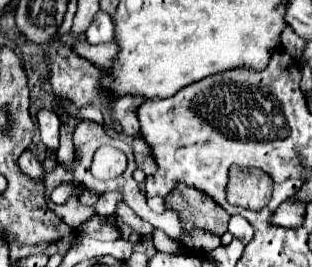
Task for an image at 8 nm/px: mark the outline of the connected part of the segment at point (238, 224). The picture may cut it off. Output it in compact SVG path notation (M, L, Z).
M234 214L234 216L230 218L228 230L230 230L236 238L242 238L244 242L250 242L250 234L254 234L250 222L248 222L244 216L240 216L240 214Z

